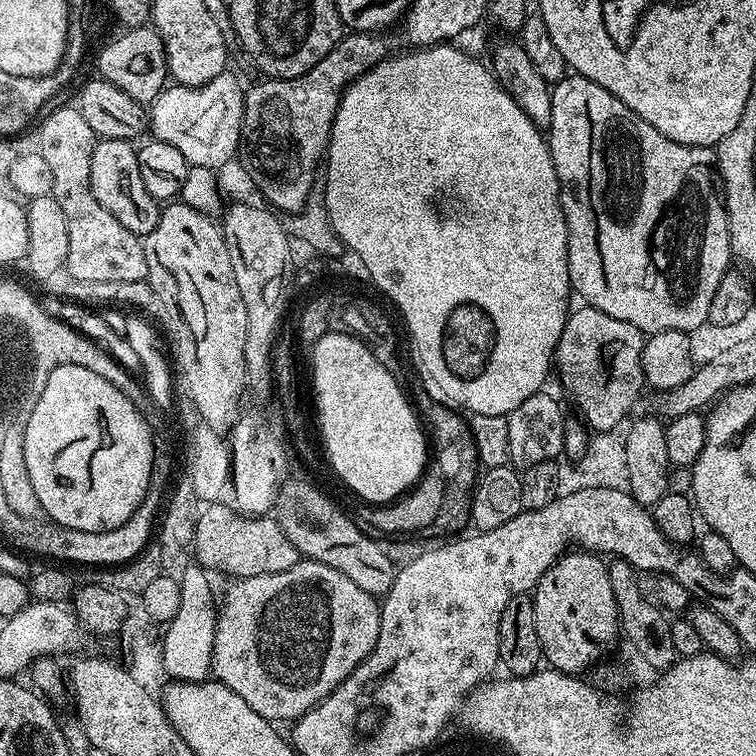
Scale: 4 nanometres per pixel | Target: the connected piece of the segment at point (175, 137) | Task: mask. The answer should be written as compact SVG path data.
M220 70L213 75L210 82L201 88L191 90L165 90L150 105L150 132L155 139L170 142L186 158L188 165L194 168L210 168L220 170L231 156L237 155L240 147L240 123L244 113L245 85L240 85L230 73Z

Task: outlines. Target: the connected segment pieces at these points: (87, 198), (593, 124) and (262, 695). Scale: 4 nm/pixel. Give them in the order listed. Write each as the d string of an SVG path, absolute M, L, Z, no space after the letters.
M79 107L55 108L39 121L38 133L43 167L48 168L52 175L50 194L58 206L62 206L66 214L66 227L70 230L70 250L66 254L67 275L78 282L147 280L148 267L143 239L126 230L126 226L122 226L122 222L118 222L118 218L114 218L114 214L110 214L110 210L106 210L106 206L102 206L102 202L98 202L92 193L90 158L98 139L96 132L90 130Z
M567 75L557 84L555 81L552 88L552 123L546 139L548 149L552 151L554 170L560 183L560 205L564 211L568 231L568 269L575 295L580 295L584 299L581 301L587 307L602 310L602 314L610 314L610 318L618 318L618 322L630 322L630 326L645 334L662 330L695 333L695 328L708 324L708 311L710 302L714 302L714 290L718 290L718 282L722 282L722 278L730 270L731 264L728 263L733 263L734 260L716 153L712 148L695 148L666 138L666 134L654 130L650 122L638 118L634 110L630 110L621 100L614 98L610 90L598 86L598 82L590 82L590 78L585 76Z
M302 558L281 573L237 579L232 585L218 608L211 675L267 720L299 720L325 700L378 642L377 597L316 560Z

